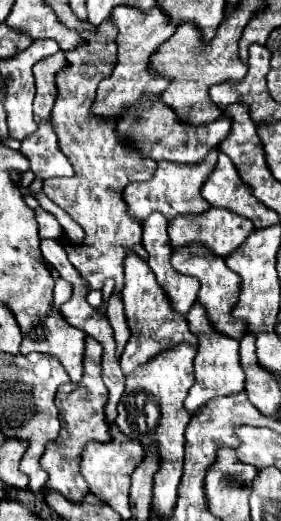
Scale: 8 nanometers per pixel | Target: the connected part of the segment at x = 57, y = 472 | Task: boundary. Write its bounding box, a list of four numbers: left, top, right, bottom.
[40,337,112,501]

